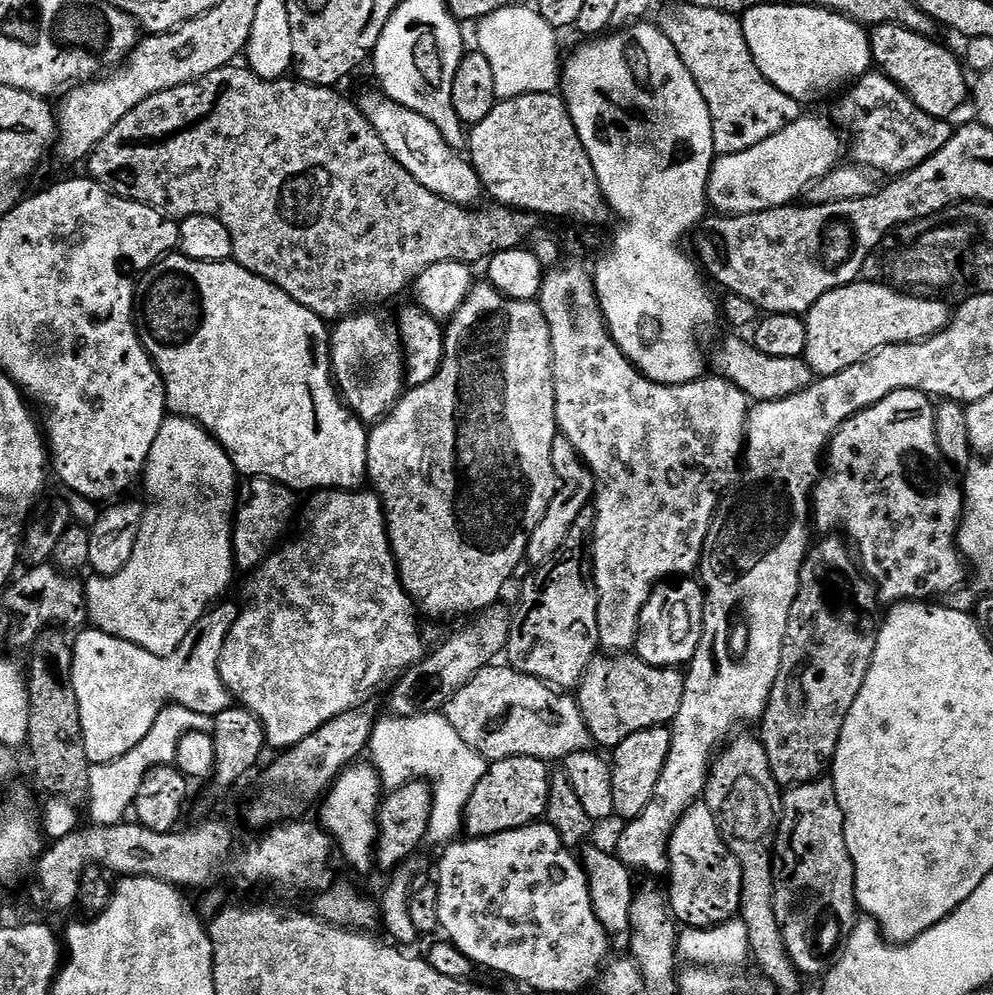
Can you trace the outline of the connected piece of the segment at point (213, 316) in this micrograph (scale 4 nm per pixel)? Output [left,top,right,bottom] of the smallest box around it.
[142,254,369,490]

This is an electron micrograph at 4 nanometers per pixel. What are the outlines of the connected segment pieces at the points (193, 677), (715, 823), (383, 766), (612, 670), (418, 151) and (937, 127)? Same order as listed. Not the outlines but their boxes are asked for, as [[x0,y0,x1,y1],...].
[[73,605,240,762],[666,802,744,928],[367,712,489,846],[576,652,684,750],[362,94,482,206],[834,70,954,174]]

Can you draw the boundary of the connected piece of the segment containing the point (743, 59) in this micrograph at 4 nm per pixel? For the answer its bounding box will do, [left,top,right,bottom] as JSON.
[658,2,802,155]

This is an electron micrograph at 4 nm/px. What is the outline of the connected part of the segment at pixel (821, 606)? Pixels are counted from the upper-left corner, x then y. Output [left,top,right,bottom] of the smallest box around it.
[762,534,878,786]

